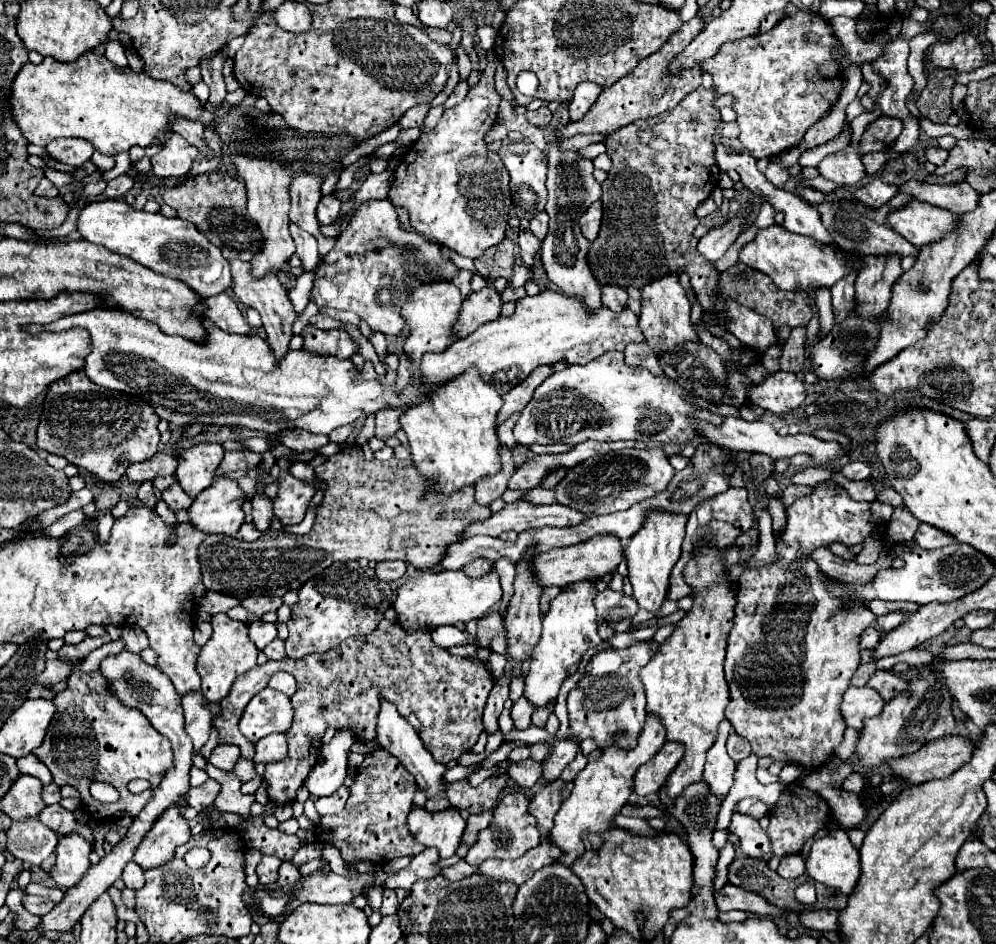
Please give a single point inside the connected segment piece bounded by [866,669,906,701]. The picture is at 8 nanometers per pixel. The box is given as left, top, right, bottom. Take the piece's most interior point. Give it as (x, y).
(888, 685)

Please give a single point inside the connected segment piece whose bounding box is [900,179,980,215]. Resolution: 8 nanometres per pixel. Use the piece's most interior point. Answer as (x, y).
(961, 198)

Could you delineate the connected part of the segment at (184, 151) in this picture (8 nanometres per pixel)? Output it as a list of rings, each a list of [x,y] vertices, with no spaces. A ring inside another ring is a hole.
[[[170,135],[164,147],[154,157],[150,157],[152,175],[158,179],[182,177],[188,173],[194,159],[196,147],[188,145],[188,141],[182,135]]]

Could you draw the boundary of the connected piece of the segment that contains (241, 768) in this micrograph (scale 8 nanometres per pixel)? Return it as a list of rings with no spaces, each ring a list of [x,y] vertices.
[[[240,757],[240,759],[238,759],[238,763],[236,763],[236,767],[234,767],[234,775],[236,775],[242,783],[246,783],[246,781],[254,779],[254,777],[256,777],[254,763],[252,763],[252,761],[248,761],[248,759],[244,759],[244,757]]]

